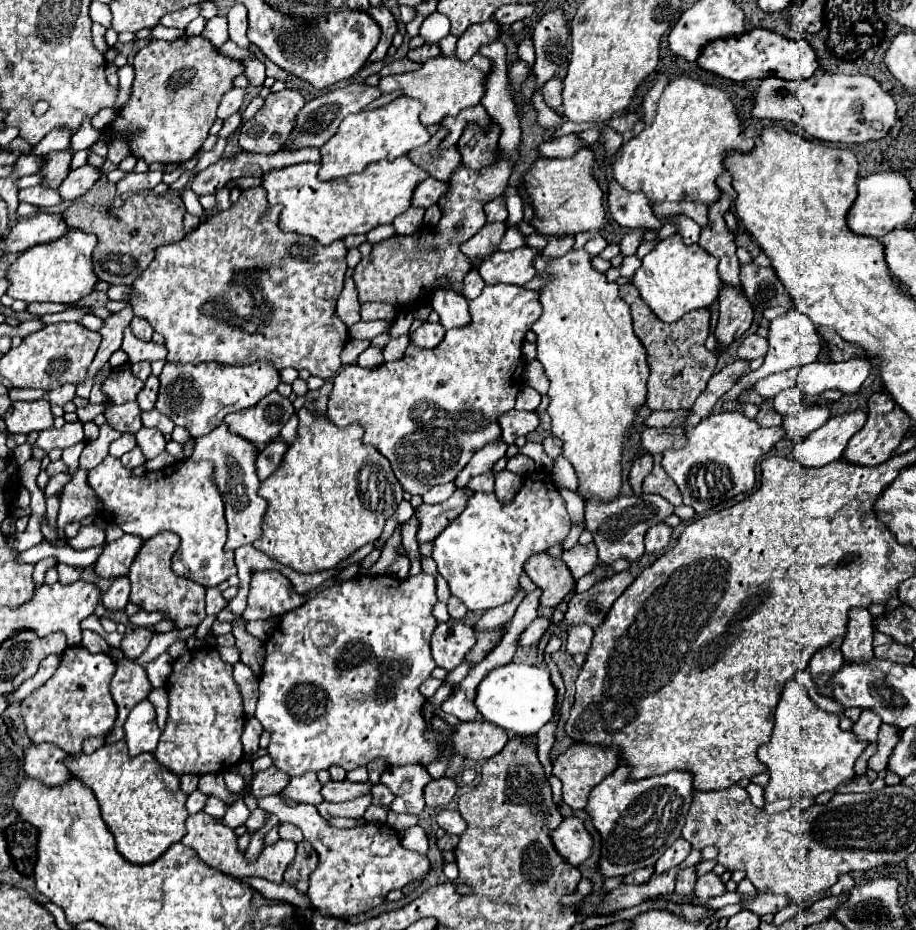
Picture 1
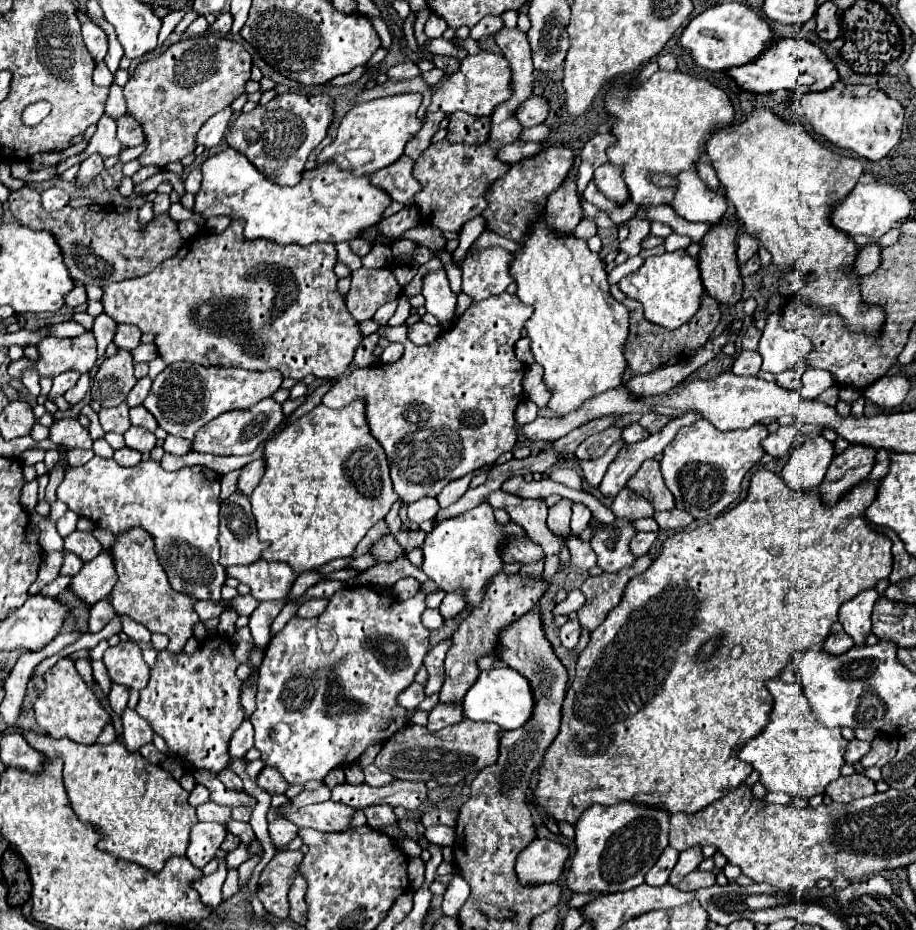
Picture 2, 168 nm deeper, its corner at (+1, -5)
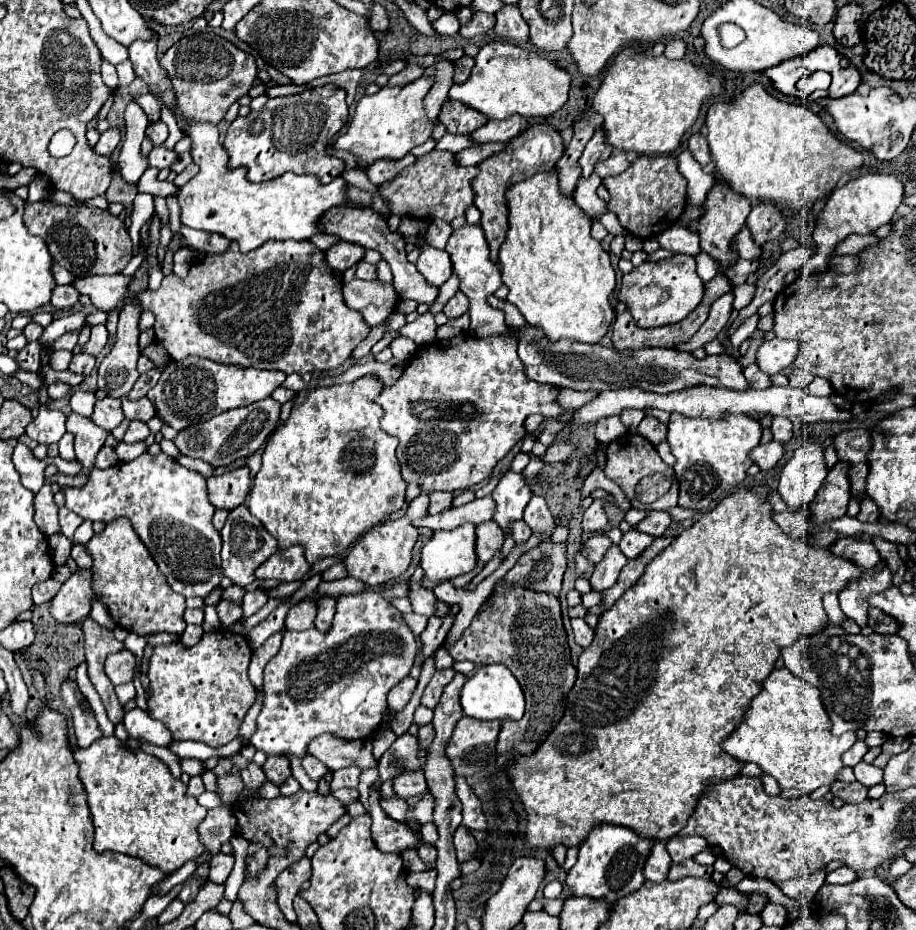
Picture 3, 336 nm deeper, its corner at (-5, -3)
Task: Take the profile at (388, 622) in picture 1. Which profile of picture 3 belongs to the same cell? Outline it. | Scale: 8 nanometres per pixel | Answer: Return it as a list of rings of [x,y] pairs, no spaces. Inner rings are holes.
[[[376,592],[346,594],[338,598],[336,616],[328,632],[288,630],[284,634],[280,652],[264,668],[264,706],[258,716],[256,732],[250,744],[266,756],[306,758],[308,744],[322,734],[336,734],[344,740],[366,740],[380,728],[386,704],[386,694],[394,684],[402,682],[416,660],[418,640],[406,628],[404,614]]]

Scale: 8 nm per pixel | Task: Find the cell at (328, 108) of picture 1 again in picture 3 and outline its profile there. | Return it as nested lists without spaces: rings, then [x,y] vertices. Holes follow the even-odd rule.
[[[408,64],[402,72],[398,72],[396,76],[390,76],[388,86],[406,86],[406,84],[410,84],[410,82],[422,78],[422,74],[424,74],[424,70],[422,70],[420,66],[416,66],[416,64]]]

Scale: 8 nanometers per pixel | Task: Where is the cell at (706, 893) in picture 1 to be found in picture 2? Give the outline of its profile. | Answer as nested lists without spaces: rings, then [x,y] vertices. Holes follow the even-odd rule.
[[[692,870],[688,876],[684,876],[676,888],[678,890],[700,890],[700,888],[706,888],[706,886],[712,886],[716,884],[716,876],[714,872],[700,872],[700,870]]]

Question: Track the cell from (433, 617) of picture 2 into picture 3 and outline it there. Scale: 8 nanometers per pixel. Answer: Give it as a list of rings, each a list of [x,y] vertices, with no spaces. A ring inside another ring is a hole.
[[[410,612],[410,614],[404,614],[404,620],[408,622],[408,626],[412,628],[412,632],[414,632],[416,636],[420,636],[420,634],[426,630],[426,626],[428,626],[428,618],[422,616],[422,614]]]

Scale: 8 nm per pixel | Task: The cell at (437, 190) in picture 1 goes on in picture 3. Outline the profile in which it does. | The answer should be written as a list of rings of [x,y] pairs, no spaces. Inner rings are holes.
[[[406,154],[402,160],[378,160],[366,172],[368,172],[368,178],[372,184],[382,186],[384,182],[394,180],[394,176],[398,176],[398,172],[402,172],[406,166],[410,166],[414,162],[416,162],[414,154]]]

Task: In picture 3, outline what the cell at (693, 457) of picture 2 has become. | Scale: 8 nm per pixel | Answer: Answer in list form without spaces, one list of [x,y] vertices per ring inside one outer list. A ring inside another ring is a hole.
[[[672,414],[668,422],[668,444],[676,456],[674,472],[680,484],[678,504],[700,512],[722,500],[726,492],[736,488],[746,478],[746,470],[752,466],[750,450],[760,444],[760,438],[762,424],[750,416],[726,416],[726,420],[712,422],[706,418]]]

